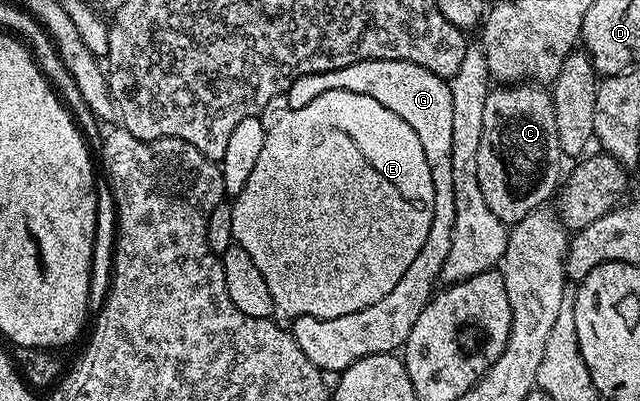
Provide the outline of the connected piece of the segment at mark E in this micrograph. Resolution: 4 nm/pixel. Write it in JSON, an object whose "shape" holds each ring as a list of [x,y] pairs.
{"shape":[[[329,89],[324,91],[324,95],[316,95],[316,99],[304,103],[304,107],[287,108],[285,112],[274,122],[269,122],[256,167],[252,167],[248,183],[244,183],[244,187],[233,198],[234,206],[230,209],[232,241],[251,256],[252,263],[264,277],[268,294],[278,313],[287,313],[290,319],[318,317],[322,321],[336,319],[340,315],[352,315],[364,307],[372,307],[372,303],[380,303],[380,299],[384,299],[384,295],[388,295],[388,291],[392,291],[392,287],[404,279],[404,271],[408,271],[412,259],[420,255],[420,247],[424,247],[424,239],[428,239],[434,210],[434,188],[428,155],[424,155],[420,135],[416,135],[416,131],[412,131],[412,127],[408,127],[408,123],[404,123],[396,111],[388,111],[384,103],[376,103],[372,95],[356,95],[356,91],[347,89]]]}

